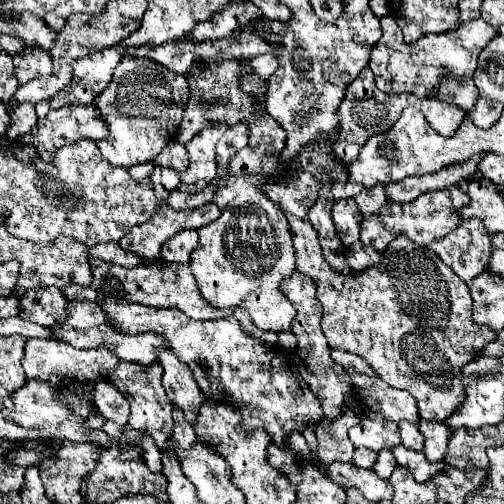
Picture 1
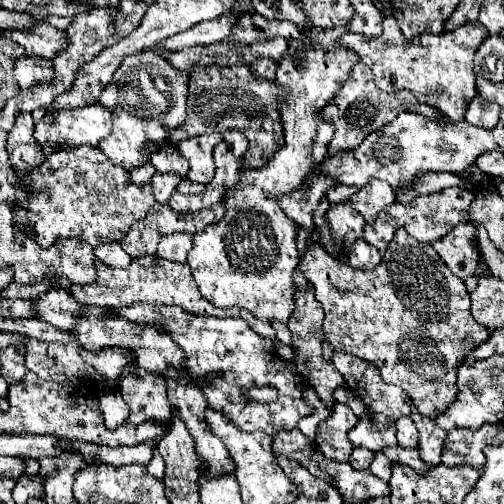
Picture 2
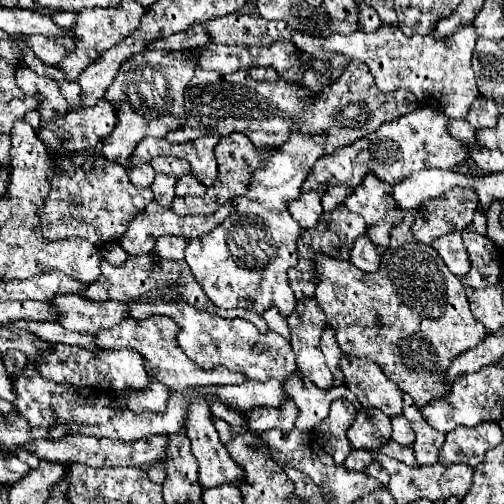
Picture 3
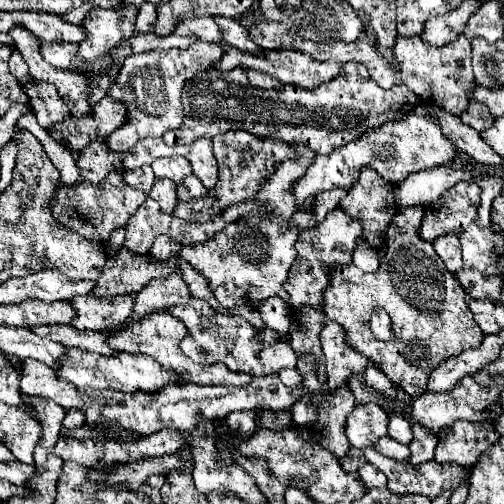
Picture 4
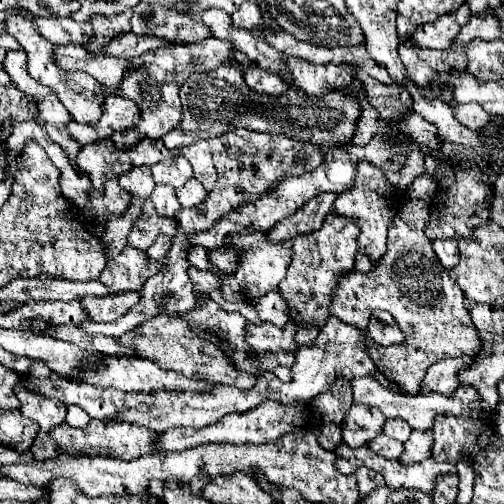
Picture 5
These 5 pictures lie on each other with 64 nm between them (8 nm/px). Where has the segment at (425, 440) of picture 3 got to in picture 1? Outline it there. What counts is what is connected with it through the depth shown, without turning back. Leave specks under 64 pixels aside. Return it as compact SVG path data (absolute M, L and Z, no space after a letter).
M420 420L418 422L420 432L424 434L424 456L428 462L442 462L446 454L446 444L450 440L450 428L446 428L442 422L430 422L430 420Z

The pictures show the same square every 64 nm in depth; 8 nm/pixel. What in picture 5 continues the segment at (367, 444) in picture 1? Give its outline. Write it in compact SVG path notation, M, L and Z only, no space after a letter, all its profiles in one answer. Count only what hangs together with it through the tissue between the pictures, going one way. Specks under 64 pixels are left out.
M352 406L344 418L342 424L342 440L350 448L360 448L364 446L370 438L378 436L382 432L384 424L384 414L378 408L368 408L368 406Z

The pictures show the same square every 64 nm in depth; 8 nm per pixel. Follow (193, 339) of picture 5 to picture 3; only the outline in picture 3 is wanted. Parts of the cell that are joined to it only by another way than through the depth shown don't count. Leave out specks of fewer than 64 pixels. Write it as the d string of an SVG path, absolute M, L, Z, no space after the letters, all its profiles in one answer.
M150 316L148 320L124 320L122 324L116 324L108 330L96 332L96 344L104 350L120 350L120 348L132 348L140 352L146 358L146 370L166 384L170 390L186 390L188 386L212 386L212 384L242 384L244 376L230 372L224 366L216 366L210 370L196 368L192 360L182 352L182 348L176 344L176 322L168 320L168 316Z

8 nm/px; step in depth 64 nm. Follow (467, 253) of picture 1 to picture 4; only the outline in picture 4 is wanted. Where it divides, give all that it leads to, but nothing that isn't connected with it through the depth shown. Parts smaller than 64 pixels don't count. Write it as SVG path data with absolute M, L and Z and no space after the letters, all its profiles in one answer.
M448 234L442 238L436 238L434 242L434 250L436 254L442 258L442 262L446 264L446 268L450 272L458 272L462 268L462 256L460 256L460 242L456 236Z

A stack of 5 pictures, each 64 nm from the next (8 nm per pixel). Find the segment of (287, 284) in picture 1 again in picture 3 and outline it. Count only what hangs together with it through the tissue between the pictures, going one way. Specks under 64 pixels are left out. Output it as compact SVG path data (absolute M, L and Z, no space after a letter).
M300 300L296 304L296 310L288 316L288 326L290 326L290 344L292 350L296 354L296 364L302 376L306 376L308 380L312 380L318 388L328 390L332 386L332 372L328 370L326 362L324 362L324 354L320 350L320 334L326 328L326 316L322 312L322 308L316 304L316 300Z

